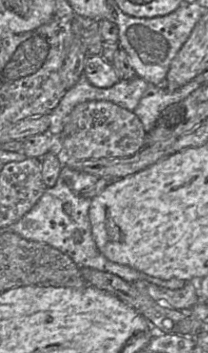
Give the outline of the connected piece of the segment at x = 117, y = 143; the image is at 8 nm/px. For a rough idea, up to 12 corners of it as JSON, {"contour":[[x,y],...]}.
{"contour":[[86,101],[65,118],[65,158],[131,157],[146,131],[133,111]]}

